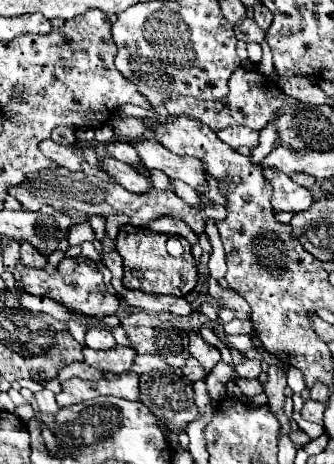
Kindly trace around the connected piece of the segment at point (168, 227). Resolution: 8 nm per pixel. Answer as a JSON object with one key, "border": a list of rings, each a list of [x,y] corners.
{"border":[[[162,217],[162,219],[160,219],[160,223],[150,223],[150,225],[146,225],[146,227],[148,227],[148,229],[152,229],[152,231],[156,231],[156,233],[180,235],[180,237],[188,239],[192,245],[196,245],[196,243],[198,243],[196,233],[194,233],[194,231],[190,231],[190,227],[188,227],[186,223],[182,223],[180,219],[176,221],[176,219],[170,219],[170,217]]]}

